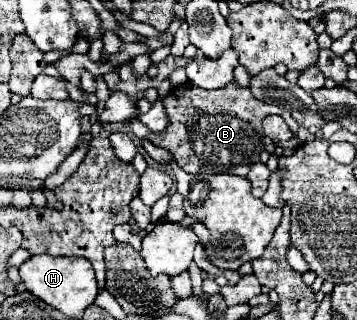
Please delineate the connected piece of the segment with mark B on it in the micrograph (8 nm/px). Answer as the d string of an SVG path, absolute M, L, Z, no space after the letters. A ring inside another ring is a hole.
M231 81L223 89L205 91L193 85L173 87L163 99L169 125L163 133L149 133L155 147L167 149L185 173L233 173L245 177L249 167L259 161L263 151L261 121L271 115L283 115L285 109L271 103L257 103L247 87Z

